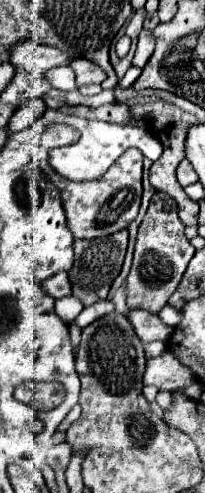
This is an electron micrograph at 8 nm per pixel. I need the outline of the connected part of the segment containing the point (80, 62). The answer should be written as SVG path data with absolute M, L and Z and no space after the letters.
M73 59L69 63L77 75L77 85L89 85L89 83L103 83L105 81L105 73L103 69L99 69L93 61L87 59Z

